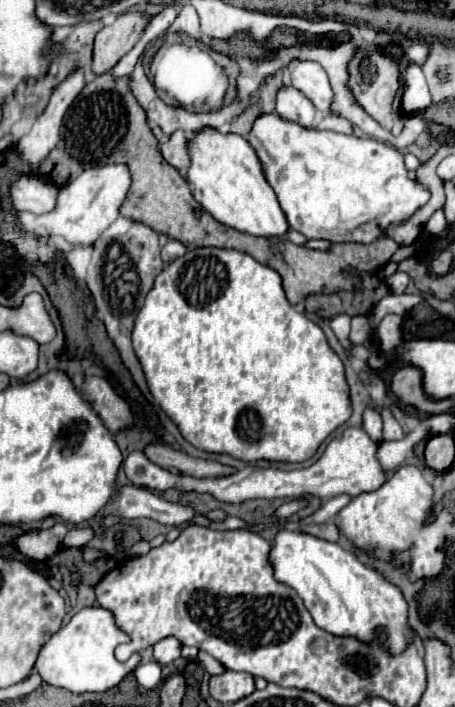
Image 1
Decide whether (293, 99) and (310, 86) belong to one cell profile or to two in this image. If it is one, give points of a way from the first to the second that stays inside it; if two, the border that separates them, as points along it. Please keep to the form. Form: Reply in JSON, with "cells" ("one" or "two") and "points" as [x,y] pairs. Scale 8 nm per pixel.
{"cells":"two","points":[[294,86],[310,99],[318,113]]}

